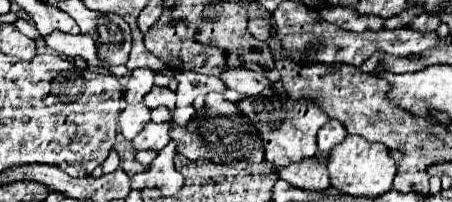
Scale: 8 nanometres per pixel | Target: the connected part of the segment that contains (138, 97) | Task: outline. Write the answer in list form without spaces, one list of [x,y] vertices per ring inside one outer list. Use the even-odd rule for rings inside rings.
[[[150,68],[132,70],[126,80],[126,100],[132,104],[142,102],[144,94],[150,92],[150,88],[154,86],[154,76],[156,76],[156,72]]]

